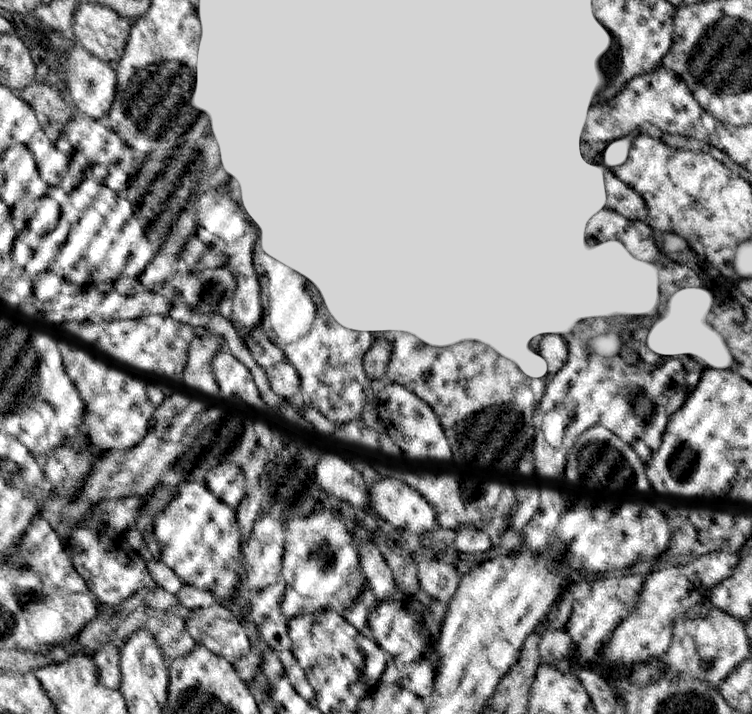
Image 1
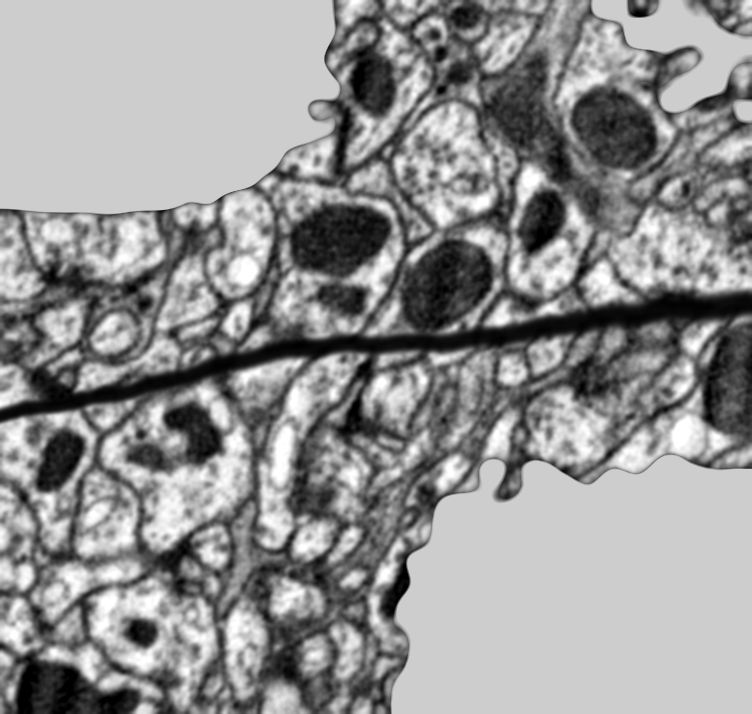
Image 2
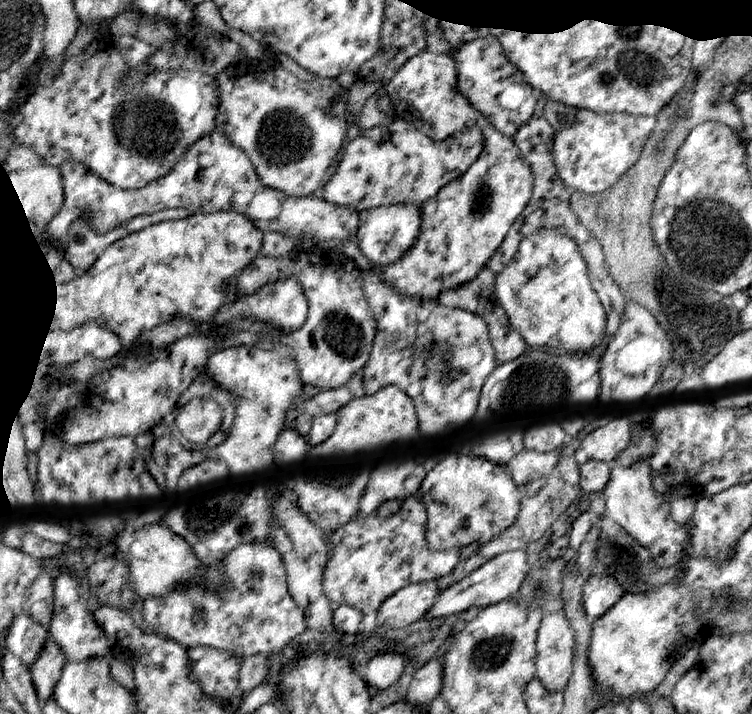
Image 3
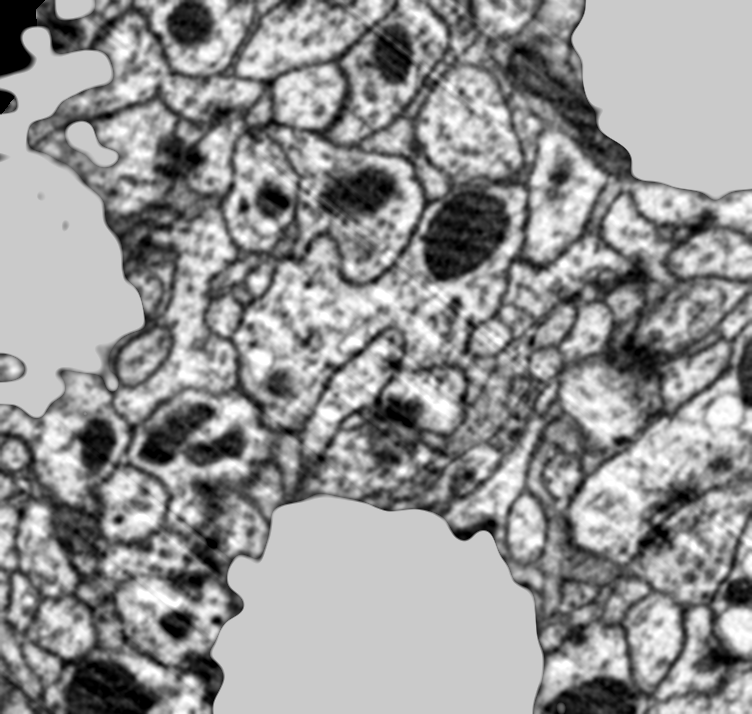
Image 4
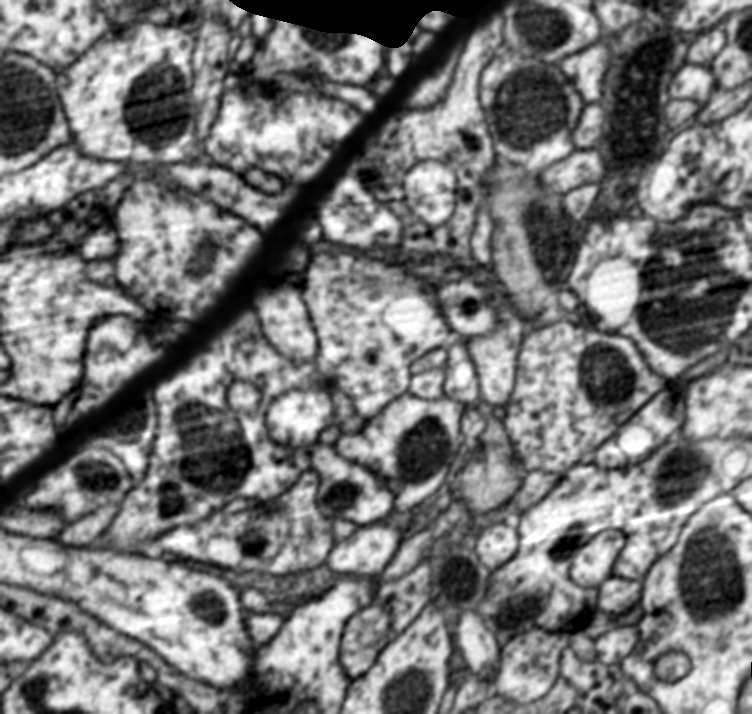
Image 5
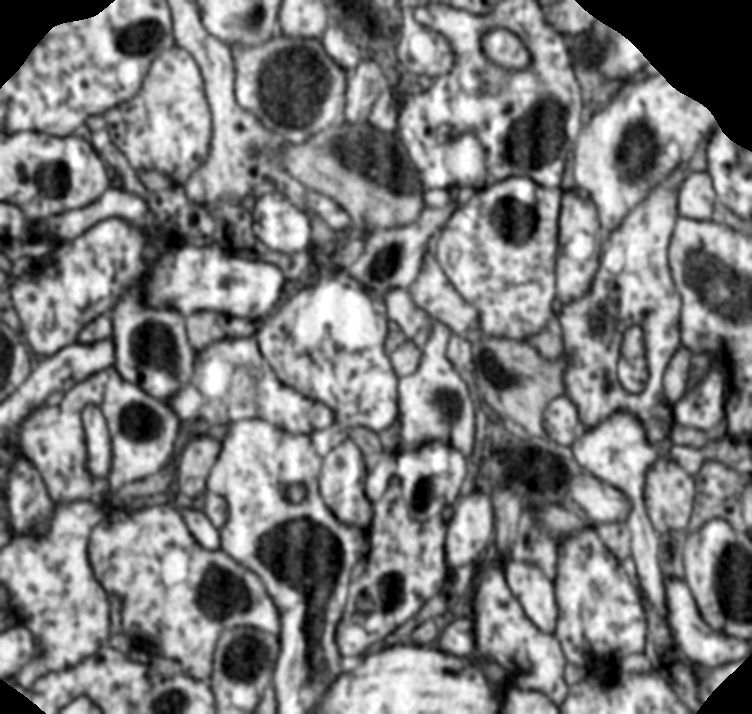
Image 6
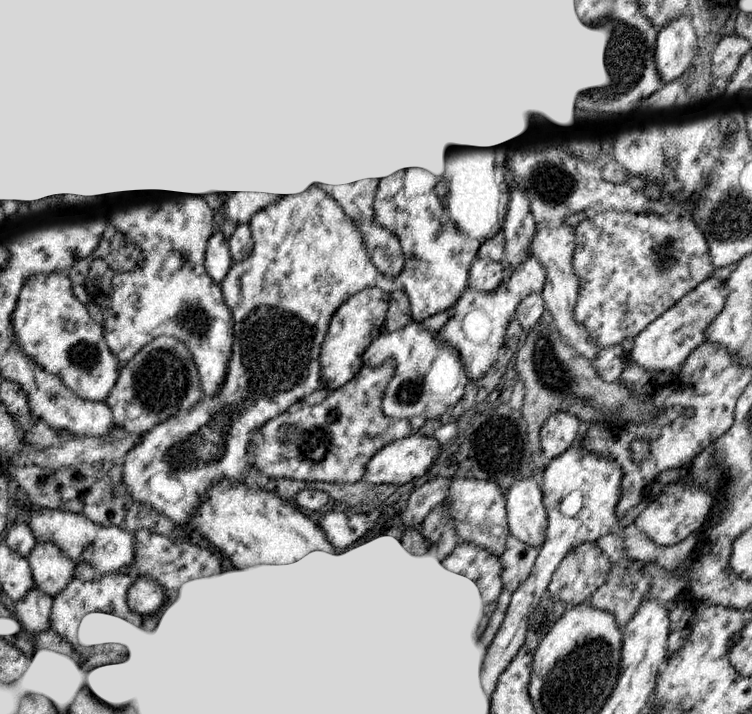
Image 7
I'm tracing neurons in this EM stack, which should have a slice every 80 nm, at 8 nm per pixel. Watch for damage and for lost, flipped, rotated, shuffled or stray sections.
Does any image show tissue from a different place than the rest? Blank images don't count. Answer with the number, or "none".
none

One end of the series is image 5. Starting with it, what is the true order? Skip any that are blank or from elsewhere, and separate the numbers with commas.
5, 6, 7, 1, 3, 4, 2

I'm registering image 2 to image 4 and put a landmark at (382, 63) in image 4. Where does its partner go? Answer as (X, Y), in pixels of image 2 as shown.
(367, 103)

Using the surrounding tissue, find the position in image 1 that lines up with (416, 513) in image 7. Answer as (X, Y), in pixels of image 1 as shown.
(371, 562)

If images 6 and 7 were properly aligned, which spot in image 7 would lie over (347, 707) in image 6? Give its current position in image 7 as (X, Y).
(205, 496)

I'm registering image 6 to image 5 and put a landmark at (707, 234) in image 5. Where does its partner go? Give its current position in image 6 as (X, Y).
(492, 53)

